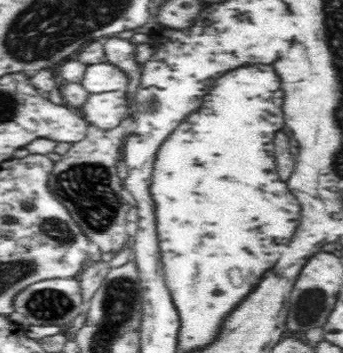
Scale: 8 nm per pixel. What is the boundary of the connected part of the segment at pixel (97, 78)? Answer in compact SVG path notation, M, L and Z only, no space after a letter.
M108 63L86 65L80 85L88 94L102 94L103 92L122 91L126 86L126 75L118 67Z

